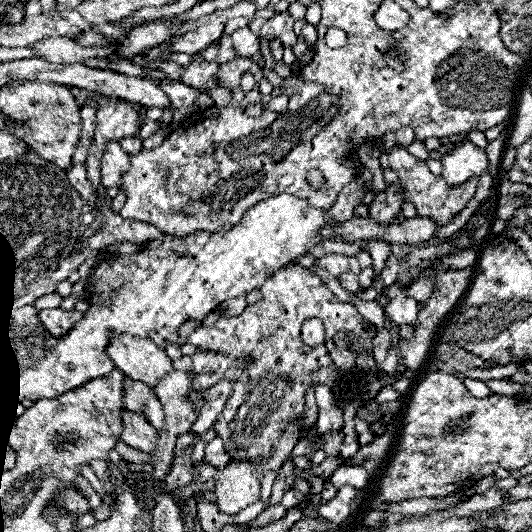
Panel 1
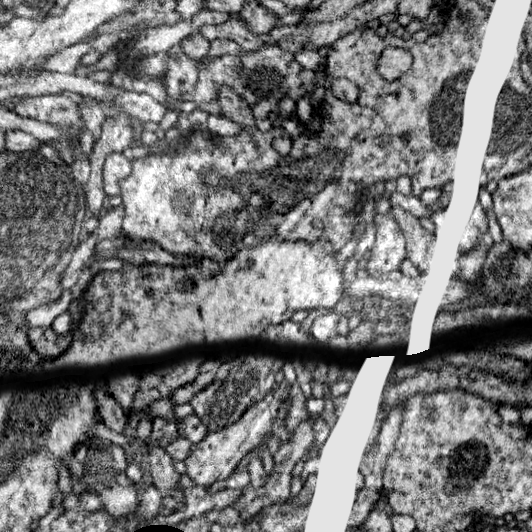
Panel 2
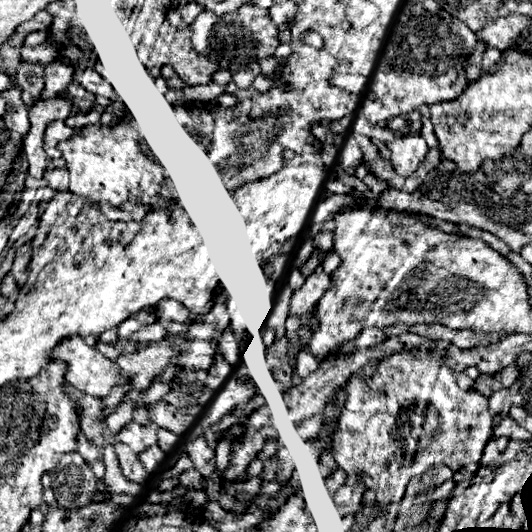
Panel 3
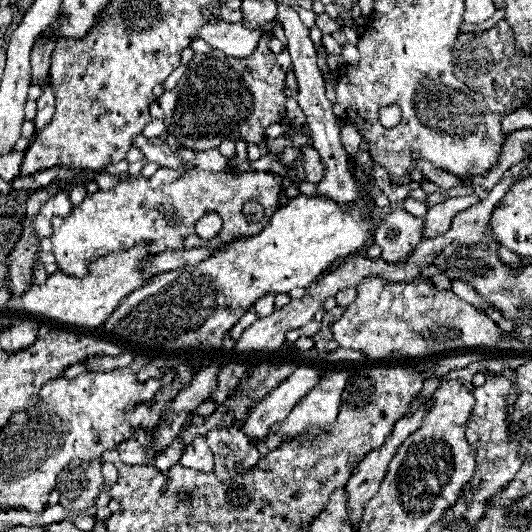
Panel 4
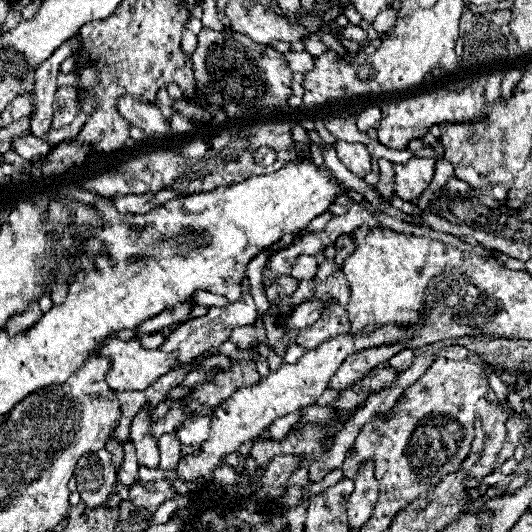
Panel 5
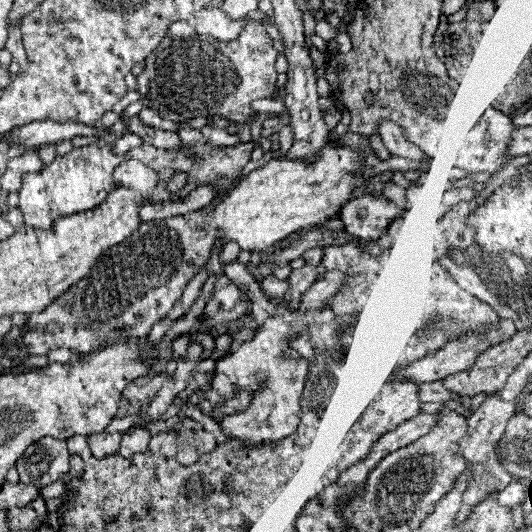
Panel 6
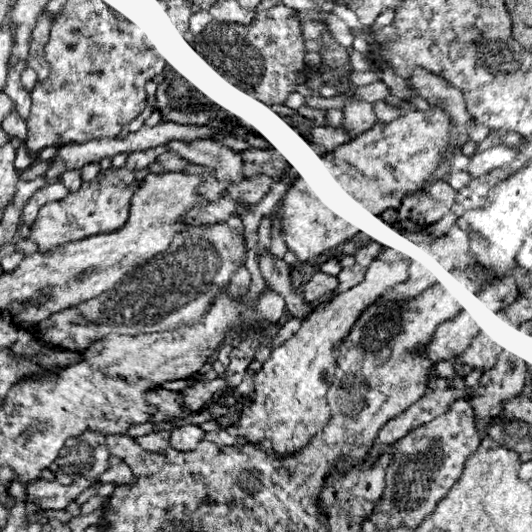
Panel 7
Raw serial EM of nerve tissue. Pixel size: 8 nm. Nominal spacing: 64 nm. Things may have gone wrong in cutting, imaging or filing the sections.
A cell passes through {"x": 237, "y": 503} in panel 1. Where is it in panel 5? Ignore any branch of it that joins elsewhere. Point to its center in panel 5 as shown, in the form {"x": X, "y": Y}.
{"x": 255, "y": 409}

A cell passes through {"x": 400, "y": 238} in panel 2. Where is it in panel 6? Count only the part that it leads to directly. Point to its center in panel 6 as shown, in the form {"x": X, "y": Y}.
{"x": 312, "y": 135}

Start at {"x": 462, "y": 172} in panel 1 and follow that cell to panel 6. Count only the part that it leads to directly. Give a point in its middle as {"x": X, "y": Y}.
{"x": 366, "y": 218}

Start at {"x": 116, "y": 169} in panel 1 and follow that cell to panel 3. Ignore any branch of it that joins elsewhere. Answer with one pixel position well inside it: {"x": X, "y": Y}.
{"x": 60, "y": 131}

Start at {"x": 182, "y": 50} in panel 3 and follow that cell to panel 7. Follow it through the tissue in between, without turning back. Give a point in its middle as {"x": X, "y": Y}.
{"x": 114, "y": 36}

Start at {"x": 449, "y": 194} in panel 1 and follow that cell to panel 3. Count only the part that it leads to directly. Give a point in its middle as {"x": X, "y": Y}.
{"x": 379, "y": 166}

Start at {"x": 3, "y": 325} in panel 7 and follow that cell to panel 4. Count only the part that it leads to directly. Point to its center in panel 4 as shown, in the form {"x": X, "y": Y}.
{"x": 14, "y": 340}

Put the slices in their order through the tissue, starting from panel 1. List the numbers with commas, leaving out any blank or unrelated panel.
1, 2, 3, 5, 4, 6, 7

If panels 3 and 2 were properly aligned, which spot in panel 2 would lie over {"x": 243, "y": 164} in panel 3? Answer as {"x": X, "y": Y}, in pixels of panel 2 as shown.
{"x": 262, "y": 218}

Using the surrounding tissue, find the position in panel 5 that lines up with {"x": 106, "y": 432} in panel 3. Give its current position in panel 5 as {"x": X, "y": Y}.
{"x": 129, "y": 426}

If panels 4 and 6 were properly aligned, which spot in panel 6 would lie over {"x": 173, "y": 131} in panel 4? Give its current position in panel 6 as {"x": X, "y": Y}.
{"x": 149, "y": 101}

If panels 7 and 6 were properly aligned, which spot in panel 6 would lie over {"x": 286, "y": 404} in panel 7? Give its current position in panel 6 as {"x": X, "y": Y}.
{"x": 247, "y": 405}

